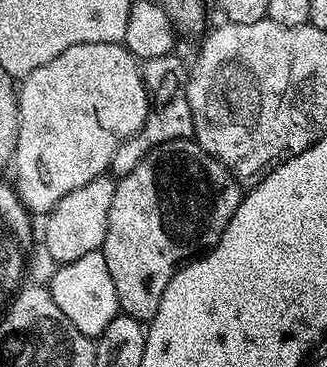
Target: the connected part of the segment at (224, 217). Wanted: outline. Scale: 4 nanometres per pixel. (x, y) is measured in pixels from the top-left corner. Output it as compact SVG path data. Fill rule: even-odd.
M187 138L164 142L153 150L149 150L147 156L143 156L139 160L139 164L135 164L135 168L131 168L131 172L127 172L127 176L119 179L115 188L115 196L111 196L111 208L107 212L107 236L105 237L103 253L107 260L107 272L111 272L111 280L115 283L115 296L120 313L137 318L142 324L148 323L149 319L155 316L155 312L159 308L159 300L163 300L163 292L167 288L167 284L171 284L177 271L186 262L198 257L202 252L212 250L213 245L223 236L231 216L235 216L235 208L239 208L241 203L243 197L241 186L242 183L234 178L226 166L219 164L219 160L215 160L207 152L203 152L203 148L197 141Z

